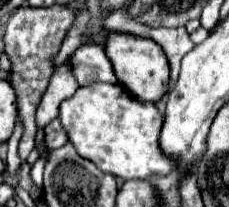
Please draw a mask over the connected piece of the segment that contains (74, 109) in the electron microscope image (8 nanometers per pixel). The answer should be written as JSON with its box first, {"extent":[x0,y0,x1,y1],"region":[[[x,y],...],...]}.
{"extent":[60,83,178,179],"region":[[[118,83],[78,87],[74,97],[60,105],[60,121],[76,151],[104,173],[120,179],[150,179],[152,175],[168,175],[178,167],[174,157],[160,151],[158,139],[164,115],[154,103],[136,99]]]}

